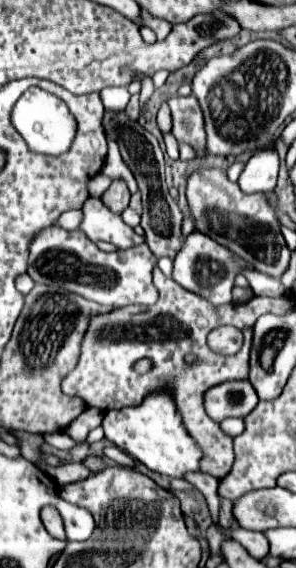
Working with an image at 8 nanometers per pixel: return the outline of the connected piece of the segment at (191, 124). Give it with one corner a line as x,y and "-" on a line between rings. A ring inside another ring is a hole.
193,95
189,97
171,97
169,99
173,127
171,135
179,143
189,143
199,159
205,159
205,129
203,129
203,113

